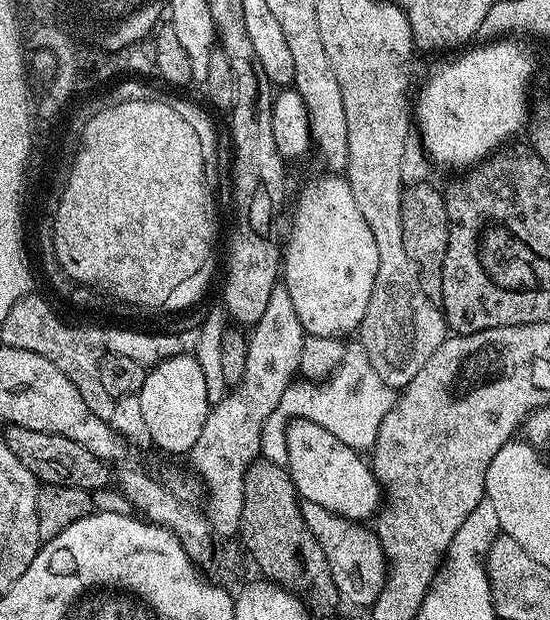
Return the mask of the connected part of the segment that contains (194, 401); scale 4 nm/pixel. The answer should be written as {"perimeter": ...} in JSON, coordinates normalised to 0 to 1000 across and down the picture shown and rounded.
{"perimeter":[[[320,574],[276,589],[265,598],[253,637],[260,681],[271,695],[273,711],[280,718],[287,716],[300,729],[342,732],[362,708],[369,681],[376,681],[384,656],[376,642],[375,615],[355,574]]]}

